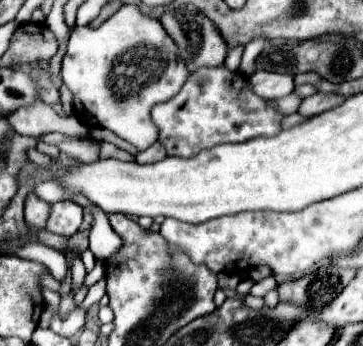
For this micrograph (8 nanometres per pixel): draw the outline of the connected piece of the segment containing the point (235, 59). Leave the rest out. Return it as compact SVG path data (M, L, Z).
M235 46L229 50L227 58L225 58L225 66L229 70L239 70L239 64L241 64L241 54L243 54L243 46Z

